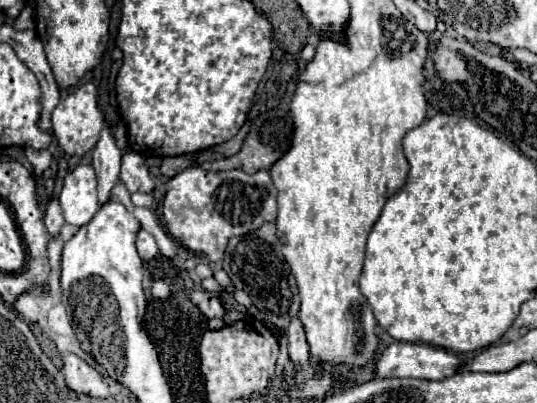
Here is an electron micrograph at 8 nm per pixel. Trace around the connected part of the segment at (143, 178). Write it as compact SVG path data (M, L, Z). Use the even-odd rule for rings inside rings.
M137 152L123 154L119 178L127 186L129 192L151 192L155 186L153 178L149 174L149 168L145 164L145 158Z

